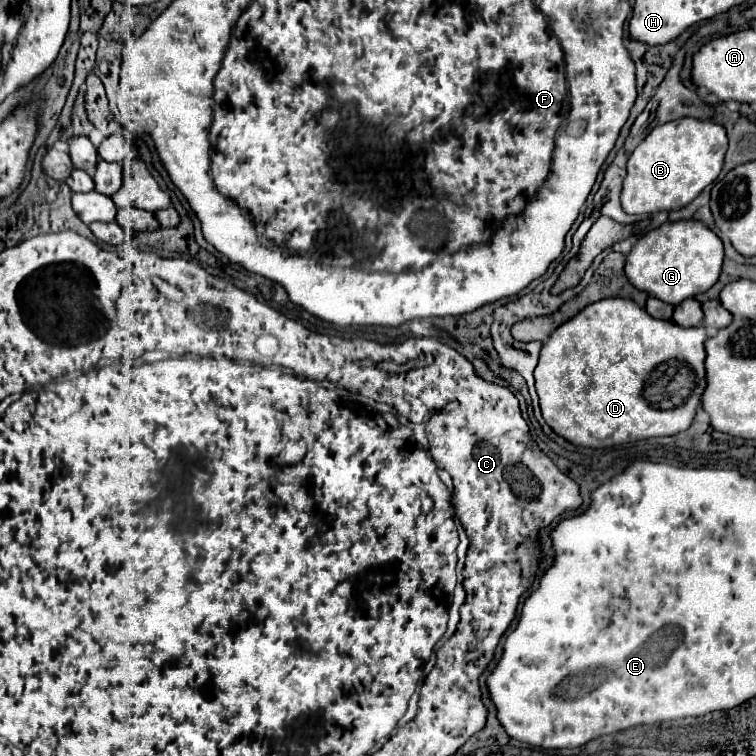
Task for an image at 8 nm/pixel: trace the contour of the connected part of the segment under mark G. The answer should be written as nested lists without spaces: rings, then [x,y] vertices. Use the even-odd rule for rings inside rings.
[[[667,221],[645,233],[627,255],[625,273],[629,281],[657,299],[679,305],[681,301],[711,289],[721,273],[723,243],[703,221]]]

